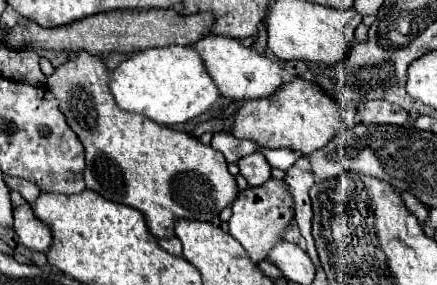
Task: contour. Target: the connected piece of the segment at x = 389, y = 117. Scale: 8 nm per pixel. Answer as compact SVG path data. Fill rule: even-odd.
M369 100L359 104L359 120L367 124L393 124L403 126L409 122L409 112L387 100Z

